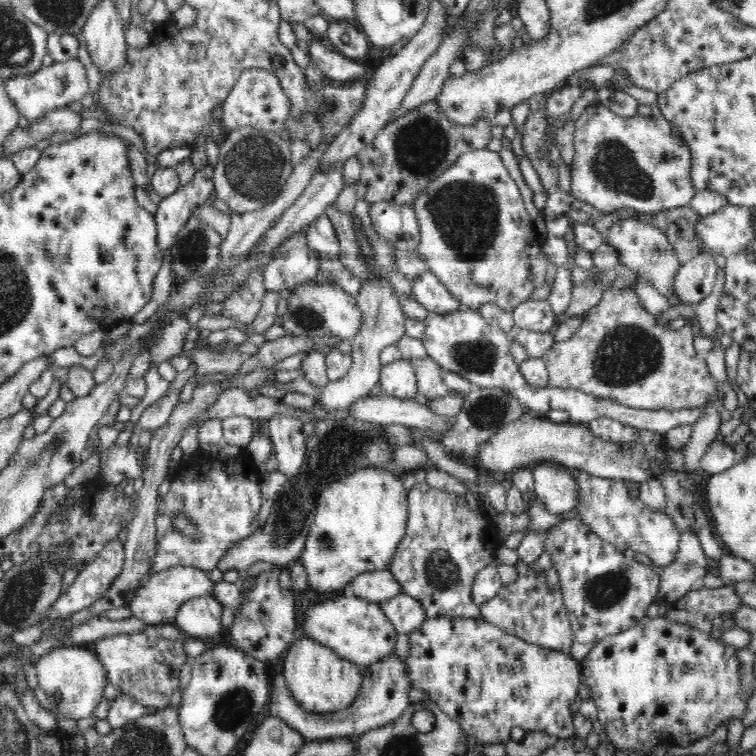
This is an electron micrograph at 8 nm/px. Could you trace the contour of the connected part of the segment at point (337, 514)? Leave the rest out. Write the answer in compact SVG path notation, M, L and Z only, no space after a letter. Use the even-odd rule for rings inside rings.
M366 466L328 483L317 503L314 523L299 558L308 575L309 588L324 597L335 596L360 572L388 570L404 538L409 514L408 492L400 476L390 469Z

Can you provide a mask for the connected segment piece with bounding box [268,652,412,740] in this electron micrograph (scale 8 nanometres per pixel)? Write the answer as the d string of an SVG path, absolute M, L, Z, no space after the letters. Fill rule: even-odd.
M392 652L384 660L362 666L364 678L360 684L360 690L356 700L342 710L336 712L312 713L304 710L288 690L283 674L270 679L270 700L268 700L268 714L281 718L288 725L300 732L305 740L334 740L334 738L354 738L374 728L384 726L388 722L394 722L396 718L404 714L404 710L411 704L407 664Z

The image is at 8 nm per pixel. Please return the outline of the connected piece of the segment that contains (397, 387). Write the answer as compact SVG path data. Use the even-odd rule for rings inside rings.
M396 360L384 366L380 372L380 384L384 394L413 401L419 394L416 370L410 361Z

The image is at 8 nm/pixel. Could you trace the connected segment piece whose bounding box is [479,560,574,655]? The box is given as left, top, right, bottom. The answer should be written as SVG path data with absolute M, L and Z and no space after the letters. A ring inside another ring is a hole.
M518 561L515 564L517 577L513 583L503 585L494 598L479 606L480 616L486 622L495 624L511 636L524 640L527 644L554 649L570 655L574 643L572 627L564 607L560 584L552 588L546 585L546 573L536 571L534 563Z

